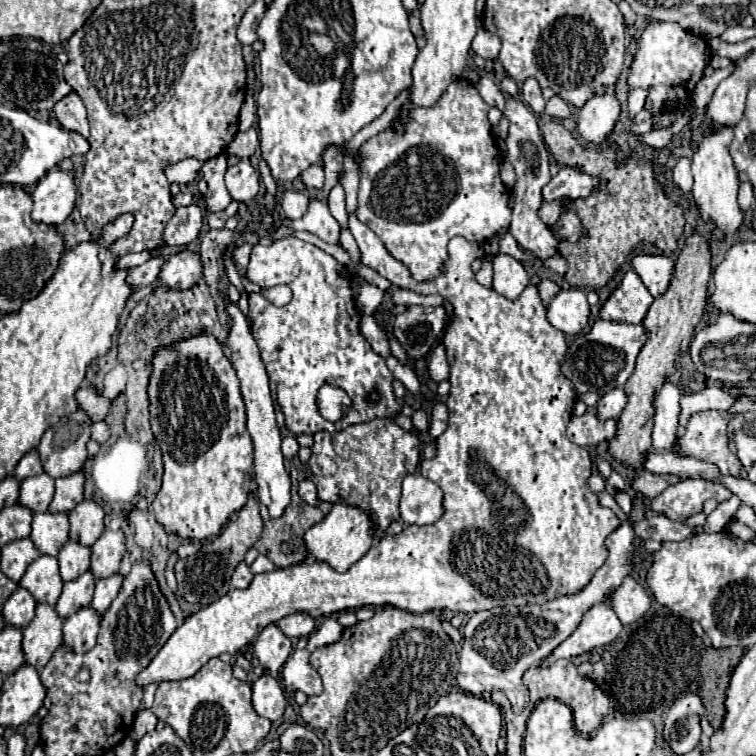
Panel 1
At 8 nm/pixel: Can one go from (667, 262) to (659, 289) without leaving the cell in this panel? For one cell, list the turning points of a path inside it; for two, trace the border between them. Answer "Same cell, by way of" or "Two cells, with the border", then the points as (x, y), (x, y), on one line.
Same cell, by way of (663, 276)

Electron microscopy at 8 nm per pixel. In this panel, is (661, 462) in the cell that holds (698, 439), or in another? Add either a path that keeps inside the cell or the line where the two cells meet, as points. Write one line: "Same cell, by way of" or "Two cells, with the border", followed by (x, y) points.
Two cells, with the border (670, 451), (716, 465), (721, 477)

